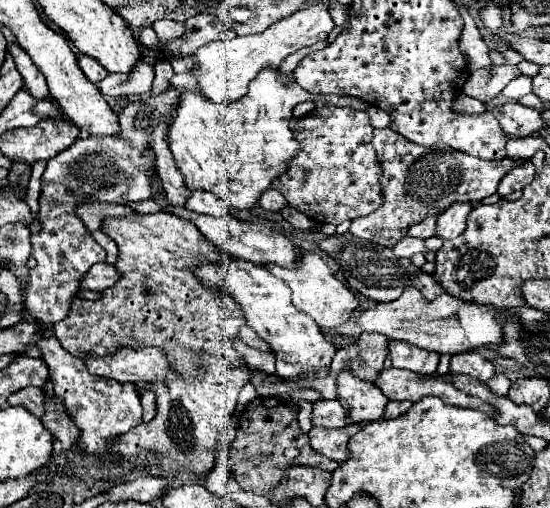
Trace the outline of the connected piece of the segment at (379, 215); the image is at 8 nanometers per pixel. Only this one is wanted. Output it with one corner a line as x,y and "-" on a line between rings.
375,129
373,145
377,149
377,161
383,169
383,175
379,179
383,205
371,215
353,221
349,233
383,247
393,247
399,239
405,237
409,225
421,223
433,213
441,215
453,203
479,203
481,199
493,195
499,181
511,169
525,163
513,161
509,157
483,161
449,147
415,145
391,129

